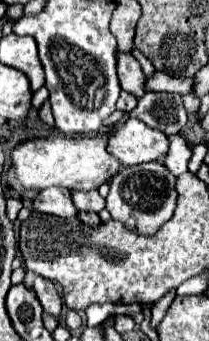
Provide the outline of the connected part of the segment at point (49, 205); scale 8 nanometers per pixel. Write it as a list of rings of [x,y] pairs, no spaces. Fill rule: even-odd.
[[[45,188],[33,202],[33,208],[43,214],[53,214],[61,218],[77,218],[77,208],[71,200],[71,192],[67,188]]]

